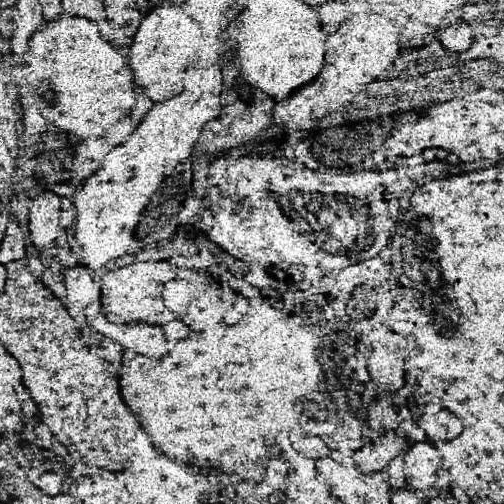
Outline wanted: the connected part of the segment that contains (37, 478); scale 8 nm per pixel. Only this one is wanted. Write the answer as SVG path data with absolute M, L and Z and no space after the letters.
M28 469L26 475L28 475L30 483L32 483L36 489L40 489L42 493L46 493L46 495L56 495L56 493L60 493L60 483L62 483L62 481L60 481L58 475L54 475L54 473L44 473L44 471L36 471L36 469Z

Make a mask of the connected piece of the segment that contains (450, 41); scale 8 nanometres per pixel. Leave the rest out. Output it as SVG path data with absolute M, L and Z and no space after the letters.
M454 21L442 29L440 41L446 49L450 49L454 53L464 53L472 45L472 33L474 33L474 29L470 27L470 23Z

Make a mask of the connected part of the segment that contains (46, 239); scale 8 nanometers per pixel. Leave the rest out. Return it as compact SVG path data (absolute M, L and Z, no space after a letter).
M44 191L32 199L30 219L28 219L30 245L40 249L58 237L60 231L58 215L60 215L60 203L54 193Z

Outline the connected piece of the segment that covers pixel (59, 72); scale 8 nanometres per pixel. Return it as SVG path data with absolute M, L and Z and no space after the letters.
M62 13L56 19L44 21L44 25L34 31L28 39L22 67L26 73L26 87L30 97L42 115L56 127L84 139L102 137L114 123L130 115L134 107L134 93L130 91L130 75L124 69L124 61L118 49L114 49L106 39L100 37L96 25L82 15Z

